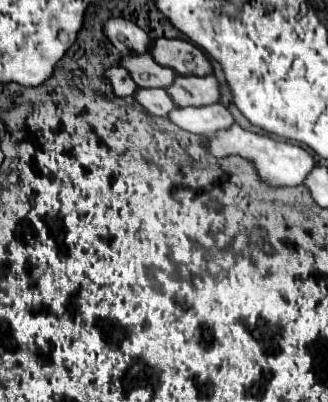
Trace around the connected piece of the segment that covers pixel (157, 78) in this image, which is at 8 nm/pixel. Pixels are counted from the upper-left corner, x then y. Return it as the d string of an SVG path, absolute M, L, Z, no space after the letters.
M135 55L135 57L123 57L121 67L129 69L133 81L139 87L163 87L173 81L177 73L173 69L165 69L165 65L157 65L151 55Z

